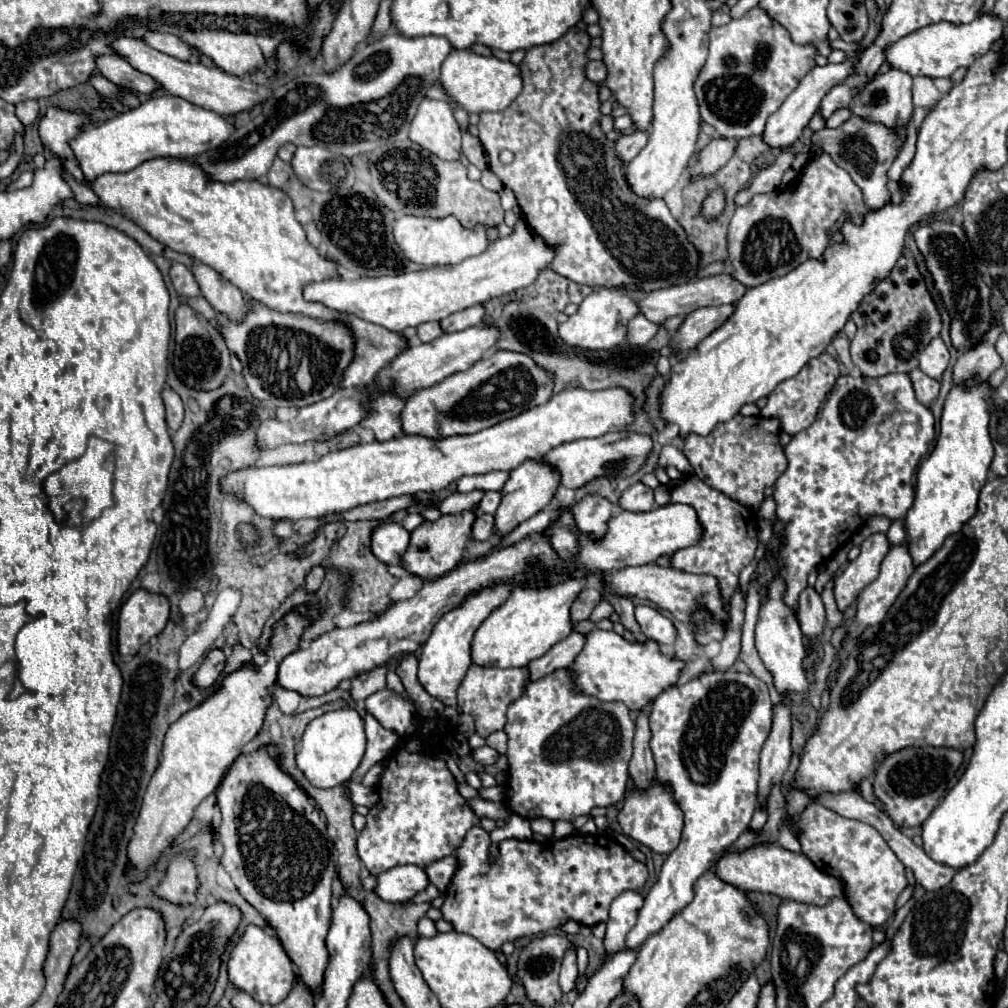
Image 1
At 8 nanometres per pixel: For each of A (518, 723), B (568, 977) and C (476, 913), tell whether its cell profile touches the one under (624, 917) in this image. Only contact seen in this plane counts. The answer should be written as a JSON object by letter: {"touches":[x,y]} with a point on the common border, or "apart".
{"A":"apart","B":"apart","C":{"touches":[616,897]}}

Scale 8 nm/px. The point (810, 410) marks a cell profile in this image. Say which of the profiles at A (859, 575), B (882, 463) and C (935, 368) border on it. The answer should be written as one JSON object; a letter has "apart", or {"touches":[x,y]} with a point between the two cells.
{"A":"apart","B":{"touches":[819,407]},"C":"apart"}

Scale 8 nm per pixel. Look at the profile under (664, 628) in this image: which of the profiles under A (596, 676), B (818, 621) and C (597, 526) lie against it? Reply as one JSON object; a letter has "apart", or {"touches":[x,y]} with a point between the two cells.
{"A":{"touches":[653,639]},"B":"apart","C":"apart"}

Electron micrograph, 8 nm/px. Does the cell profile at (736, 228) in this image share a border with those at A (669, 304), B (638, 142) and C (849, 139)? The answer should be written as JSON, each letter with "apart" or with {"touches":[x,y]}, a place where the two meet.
{"A":{"touches":[738,279]},"B":"apart","C":{"touches":[850,176]}}

